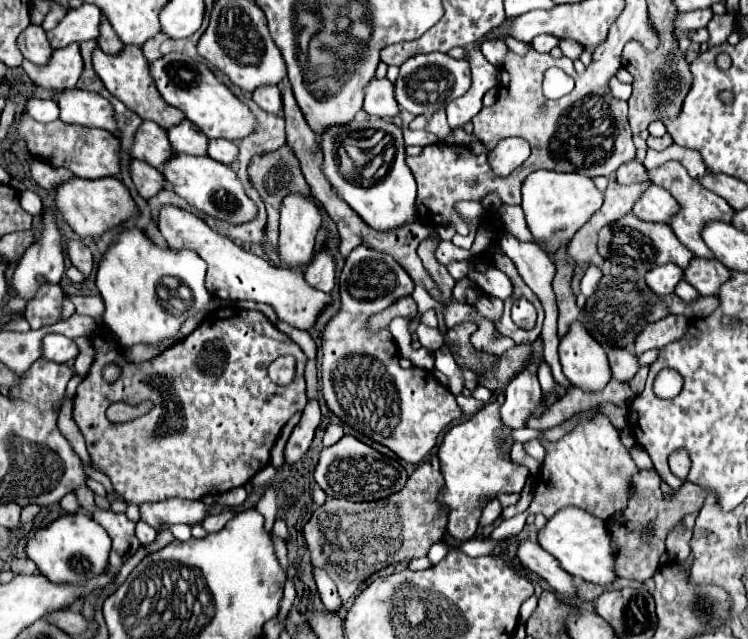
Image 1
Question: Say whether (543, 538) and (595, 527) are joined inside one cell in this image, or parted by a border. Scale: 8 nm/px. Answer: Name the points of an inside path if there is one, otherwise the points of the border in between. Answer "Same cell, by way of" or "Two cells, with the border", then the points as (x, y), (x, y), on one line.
Same cell, by way of (562, 547), (579, 539)

